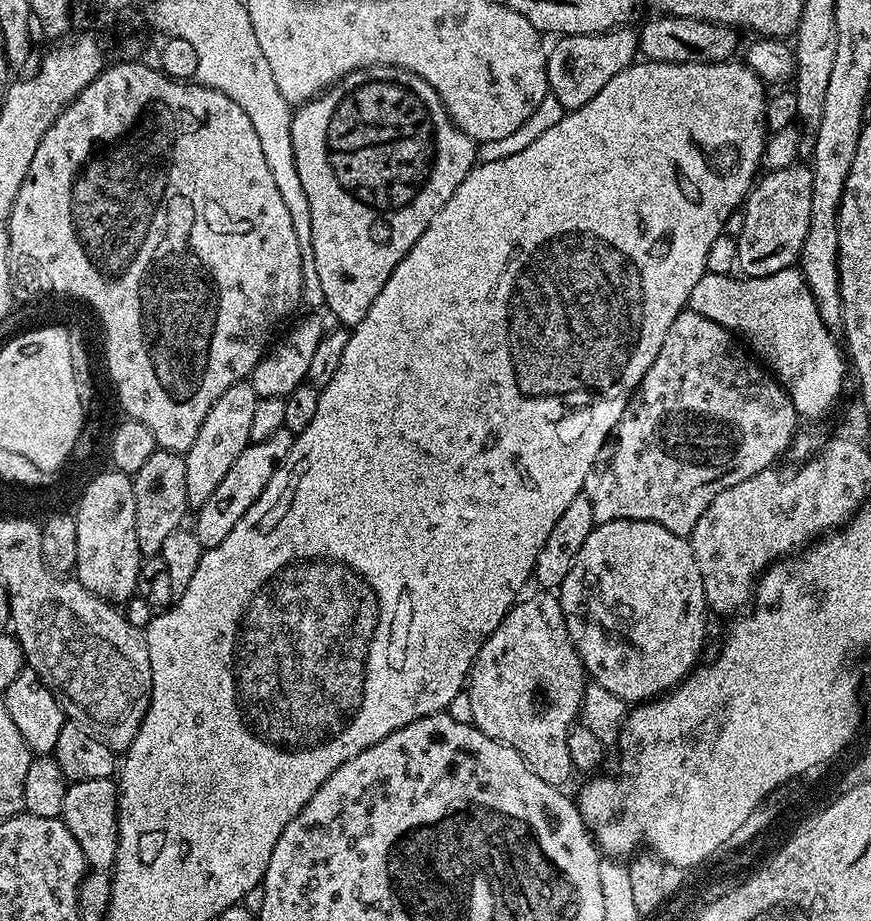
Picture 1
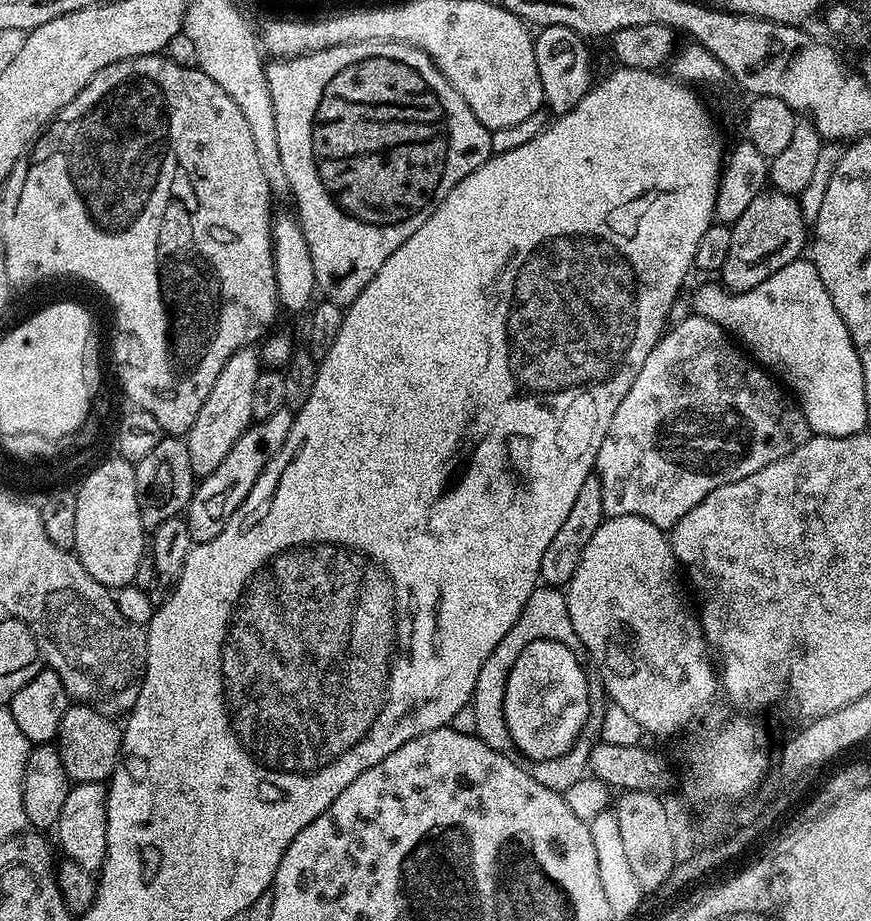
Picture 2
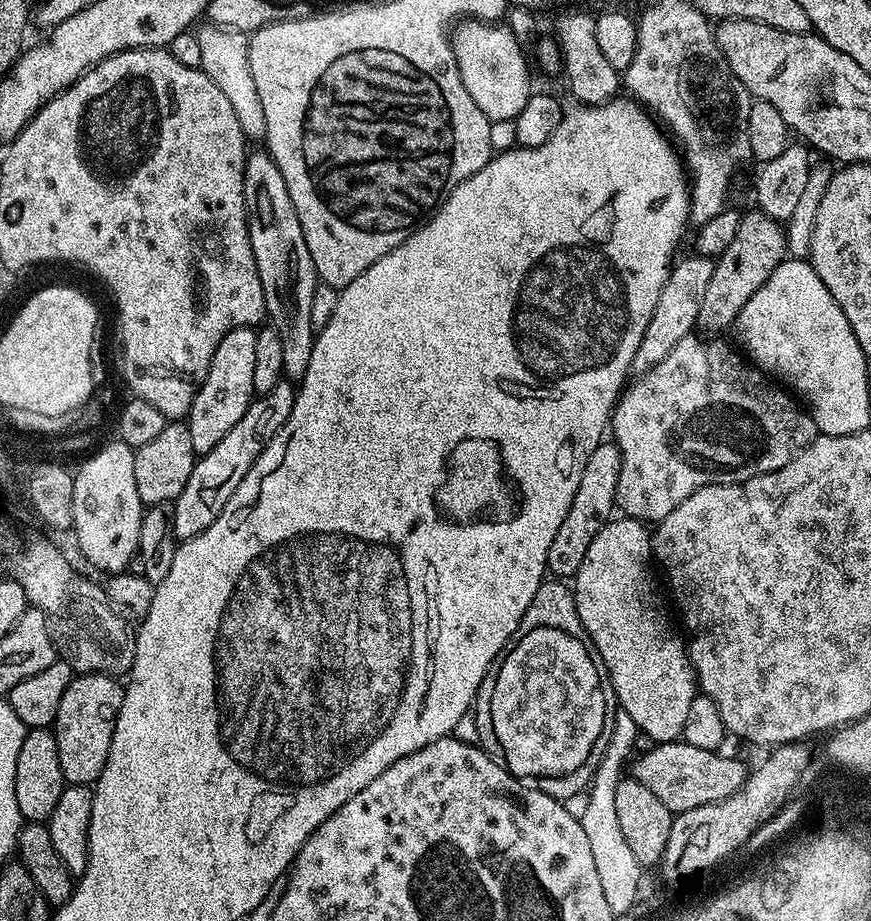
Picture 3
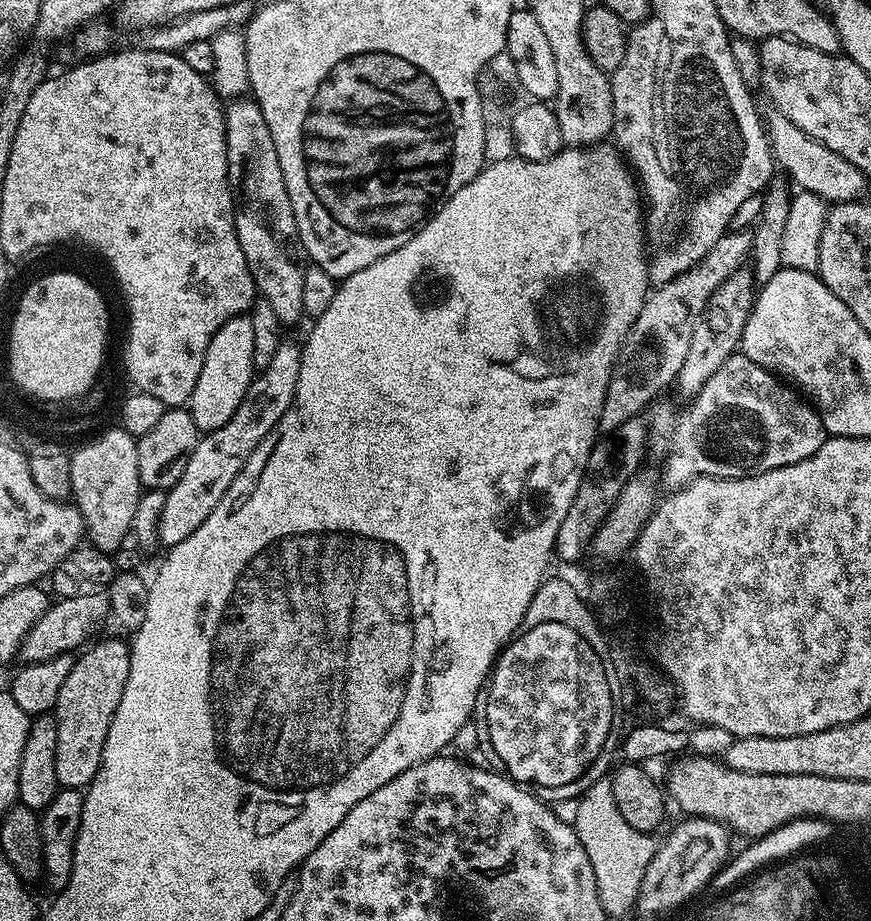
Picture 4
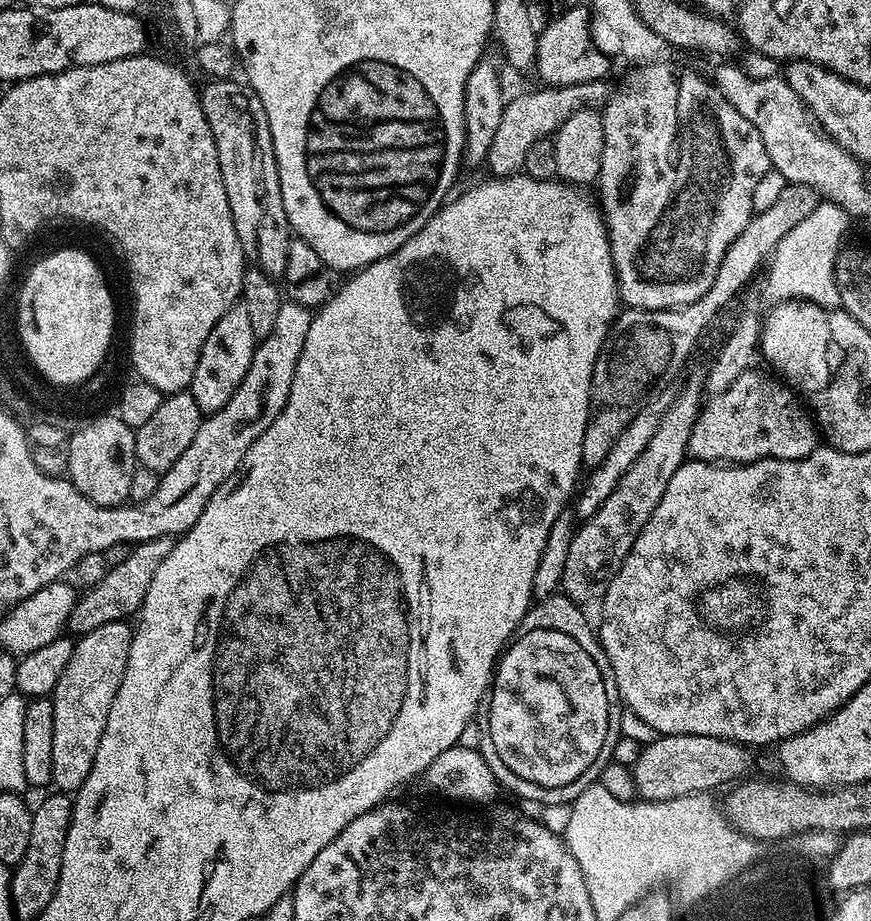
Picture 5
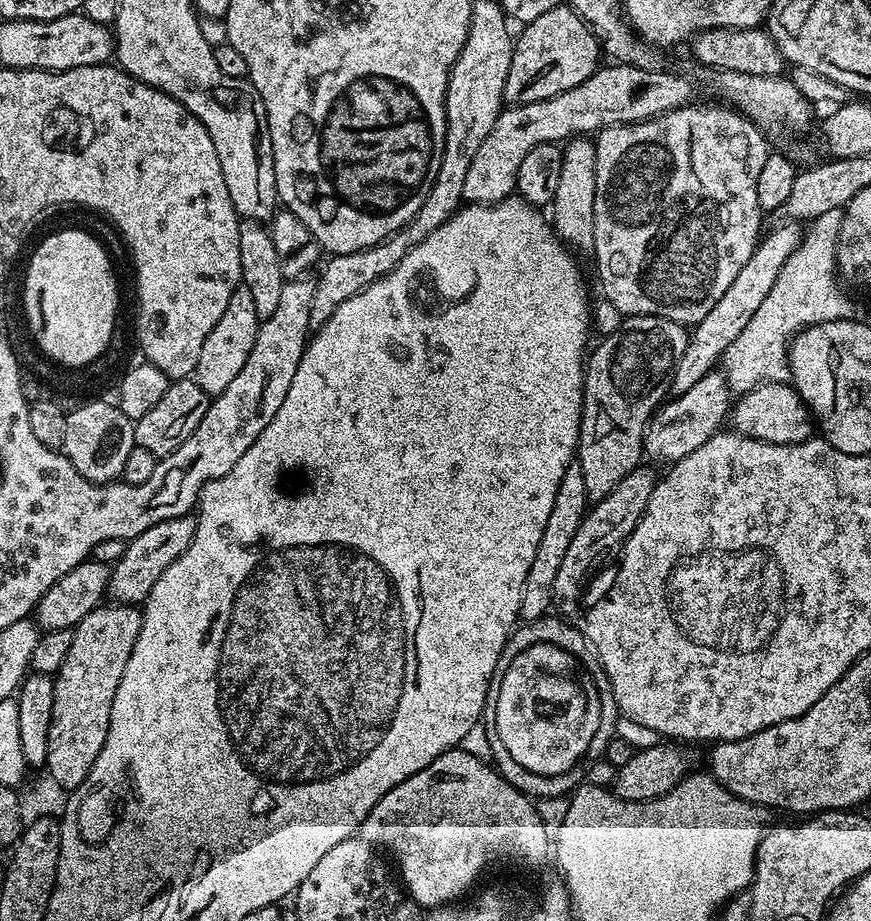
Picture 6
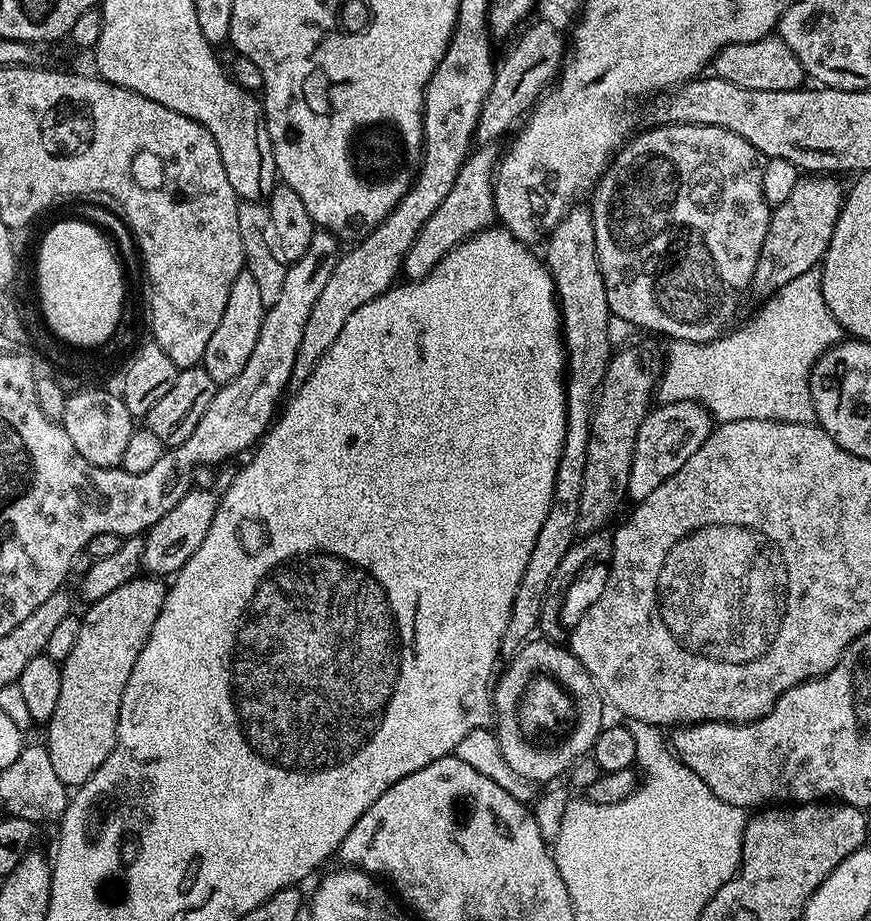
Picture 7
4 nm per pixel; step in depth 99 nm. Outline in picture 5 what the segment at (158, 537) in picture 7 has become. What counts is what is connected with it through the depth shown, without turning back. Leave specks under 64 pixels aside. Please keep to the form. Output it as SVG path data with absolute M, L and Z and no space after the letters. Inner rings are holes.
M170 536L147 540L145 544L135 545L130 558L124 559L123 563L109 567L105 576L85 596L83 593L77 599L70 621L71 631L83 634L98 630L98 626L106 626L106 622L127 621L135 617L144 604L146 590L150 590L150 578L154 578L154 573L158 571L158 566L164 561L166 554L170 554L173 543L173 537Z

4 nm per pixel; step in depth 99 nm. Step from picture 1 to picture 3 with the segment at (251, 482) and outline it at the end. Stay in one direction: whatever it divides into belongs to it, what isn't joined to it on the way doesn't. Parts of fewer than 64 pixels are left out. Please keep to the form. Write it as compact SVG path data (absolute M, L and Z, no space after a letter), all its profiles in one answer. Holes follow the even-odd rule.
M281 382L264 396L256 396L252 404L242 414L242 419L226 433L226 438L214 446L205 456L197 459L190 470L190 479L182 486L182 494L171 505L174 518L174 534L177 541L183 542L202 534L222 514L226 502L230 502L230 494L238 490L238 482L246 478L250 466L262 454L262 450L282 430L286 418L290 418L290 410L294 410L296 388L291 383Z

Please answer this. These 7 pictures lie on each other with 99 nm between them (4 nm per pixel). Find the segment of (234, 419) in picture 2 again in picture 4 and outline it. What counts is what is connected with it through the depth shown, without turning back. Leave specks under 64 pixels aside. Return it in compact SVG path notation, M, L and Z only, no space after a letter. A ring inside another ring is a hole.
M251 315L230 318L218 330L218 334L210 338L210 346L206 346L206 362L202 362L202 374L198 374L194 394L190 394L186 405L188 413L194 418L194 426L198 426L201 434L218 430L218 426L226 426L226 422L234 418L234 410L242 406L242 398L246 398L257 371Z

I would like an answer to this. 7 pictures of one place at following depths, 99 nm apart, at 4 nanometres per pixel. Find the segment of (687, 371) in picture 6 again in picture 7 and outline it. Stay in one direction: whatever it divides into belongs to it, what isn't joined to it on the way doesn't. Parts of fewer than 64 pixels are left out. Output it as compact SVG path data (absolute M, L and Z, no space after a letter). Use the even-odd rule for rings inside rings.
M832 174L801 175L790 198L772 208L766 242L762 242L750 285L751 291L756 291L760 298L771 296L786 286L786 282L794 282L798 274L813 271L823 261L846 195L845 185L840 185L836 180L839 179Z

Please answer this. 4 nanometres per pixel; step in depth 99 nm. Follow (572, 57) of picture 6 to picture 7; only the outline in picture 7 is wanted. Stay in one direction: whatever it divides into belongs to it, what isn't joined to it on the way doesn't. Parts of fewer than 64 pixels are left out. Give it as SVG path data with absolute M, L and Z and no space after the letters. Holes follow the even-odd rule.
M534 24L527 28L523 29L525 32L520 41L509 50L508 57L497 63L490 94L486 94L482 114L478 114L474 137L477 145L499 141L499 136L511 126L512 120L519 121L559 77L566 55L566 36L552 24Z

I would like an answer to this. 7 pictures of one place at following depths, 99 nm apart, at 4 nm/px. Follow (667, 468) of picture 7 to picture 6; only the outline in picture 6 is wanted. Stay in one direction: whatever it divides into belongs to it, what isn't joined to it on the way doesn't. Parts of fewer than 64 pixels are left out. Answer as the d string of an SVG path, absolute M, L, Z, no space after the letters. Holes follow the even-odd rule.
M723 371L708 372L695 386L690 386L686 394L672 396L667 402L656 409L648 422L644 434L644 456L657 460L663 466L671 466L677 460L686 458L686 454L694 454L702 442L721 431L723 422L730 412L730 389Z

